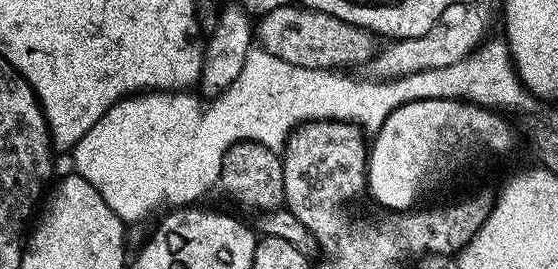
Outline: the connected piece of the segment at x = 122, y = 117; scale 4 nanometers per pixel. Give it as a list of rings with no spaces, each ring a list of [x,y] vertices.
[[[491,38],[489,41],[483,42],[481,46],[470,52],[468,57],[464,57],[460,61],[456,61],[456,65],[448,65],[444,69],[424,69],[418,73],[408,73],[399,79],[388,79],[385,81],[369,81],[365,83],[362,79],[349,79],[349,74],[335,73],[330,69],[319,69],[316,67],[297,67],[288,61],[284,61],[280,57],[276,57],[272,53],[263,51],[261,49],[251,50],[250,54],[246,56],[244,61],[244,69],[240,69],[240,77],[236,77],[236,81],[232,81],[232,85],[227,87],[221,95],[211,98],[210,103],[206,108],[198,105],[197,101],[190,96],[185,90],[181,91],[147,91],[145,93],[135,93],[125,99],[121,99],[119,103],[113,103],[107,111],[102,114],[100,121],[96,121],[96,125],[92,125],[92,129],[88,129],[84,133],[80,133],[80,137],[72,145],[70,152],[64,156],[64,163],[66,163],[65,170],[71,175],[75,175],[80,181],[90,183],[100,193],[100,197],[104,197],[104,201],[108,205],[108,209],[112,209],[112,213],[118,215],[119,220],[123,224],[134,223],[137,219],[142,219],[150,210],[153,209],[157,203],[174,203],[170,205],[194,205],[199,201],[198,198],[209,189],[210,186],[217,184],[220,179],[220,165],[222,158],[227,149],[233,143],[259,143],[271,149],[278,149],[286,142],[286,138],[290,136],[291,131],[295,127],[302,126],[303,123],[313,121],[316,119],[336,119],[339,123],[353,123],[362,128],[363,132],[375,133],[385,123],[385,119],[398,106],[412,101],[420,101],[424,98],[450,98],[469,100],[471,103],[480,104],[483,107],[491,109],[503,109],[508,111],[526,111],[522,113],[530,113],[536,104],[536,96],[522,84],[522,78],[514,69],[514,56],[511,55],[509,47],[501,38]]]

